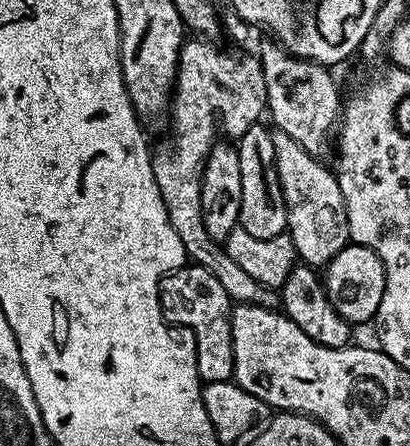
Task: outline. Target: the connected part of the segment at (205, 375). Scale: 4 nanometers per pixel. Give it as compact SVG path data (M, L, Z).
M183 266L168 272L158 285L158 301L162 303L162 314L171 325L192 330L196 338L196 370L203 385L230 380L234 374L232 358L232 326L230 296L208 274L208 270L197 266Z

